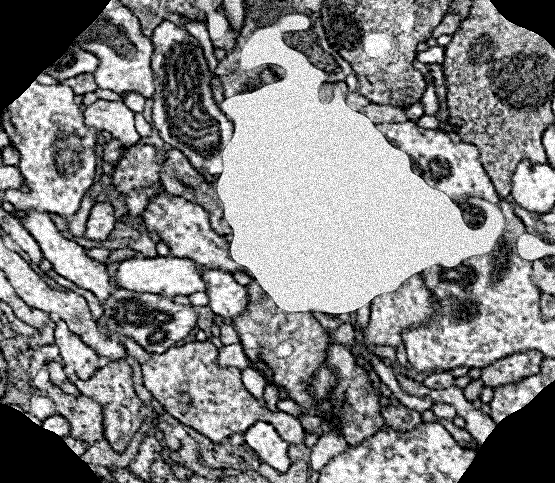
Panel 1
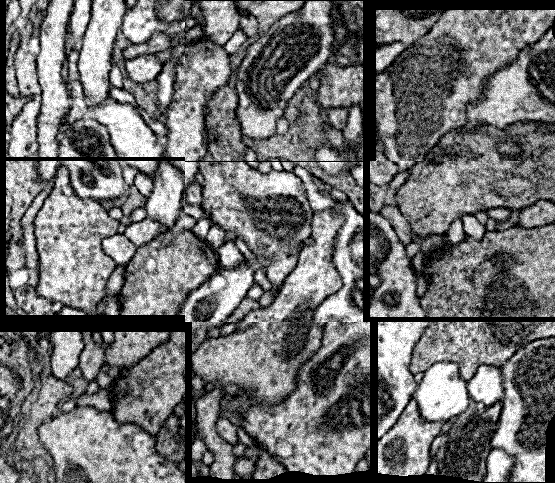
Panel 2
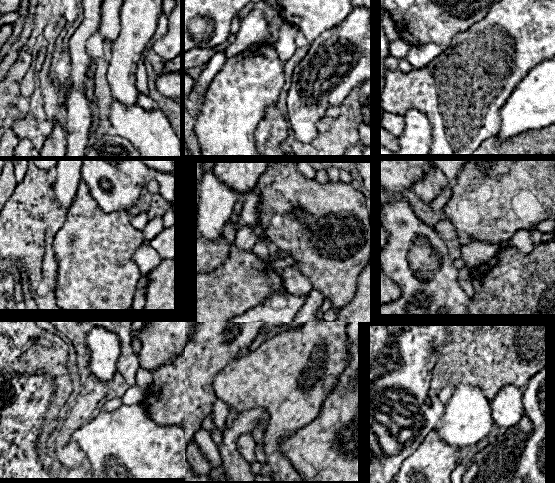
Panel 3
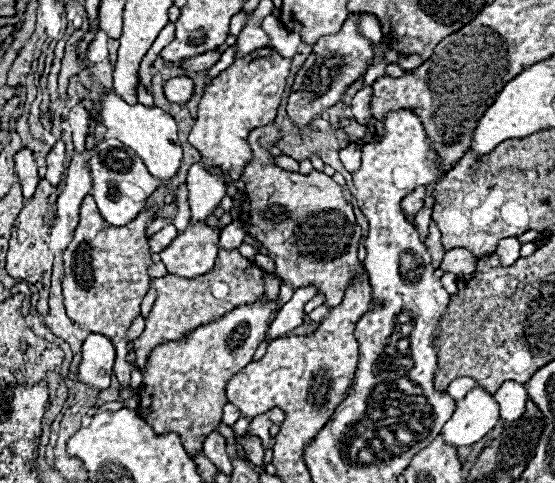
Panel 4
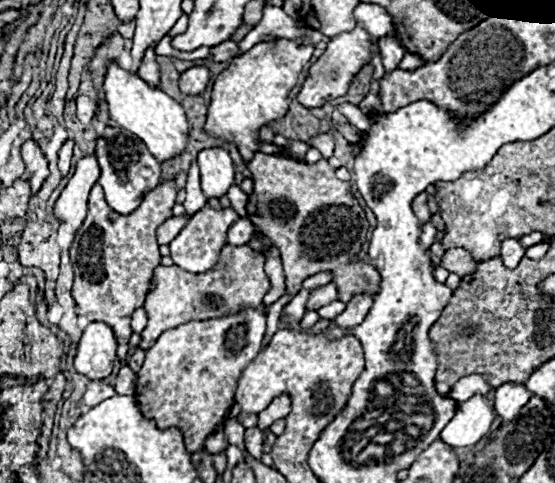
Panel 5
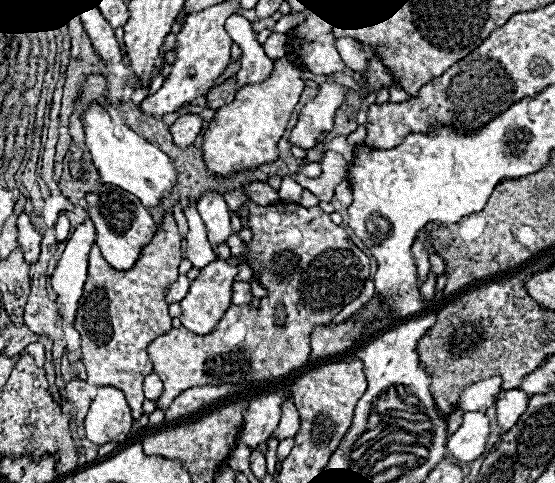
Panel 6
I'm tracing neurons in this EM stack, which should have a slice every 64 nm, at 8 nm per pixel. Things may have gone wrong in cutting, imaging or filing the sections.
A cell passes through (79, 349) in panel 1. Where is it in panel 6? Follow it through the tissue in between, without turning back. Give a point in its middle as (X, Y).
(63, 225)

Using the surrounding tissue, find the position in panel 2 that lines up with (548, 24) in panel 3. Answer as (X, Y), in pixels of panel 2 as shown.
(502, 26)

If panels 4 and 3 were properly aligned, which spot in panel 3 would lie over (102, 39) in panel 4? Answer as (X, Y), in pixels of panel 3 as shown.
(96, 33)

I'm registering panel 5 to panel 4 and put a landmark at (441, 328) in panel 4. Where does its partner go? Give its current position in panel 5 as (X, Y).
(448, 327)

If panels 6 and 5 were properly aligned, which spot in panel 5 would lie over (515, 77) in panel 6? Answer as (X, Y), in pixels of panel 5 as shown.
(524, 44)

